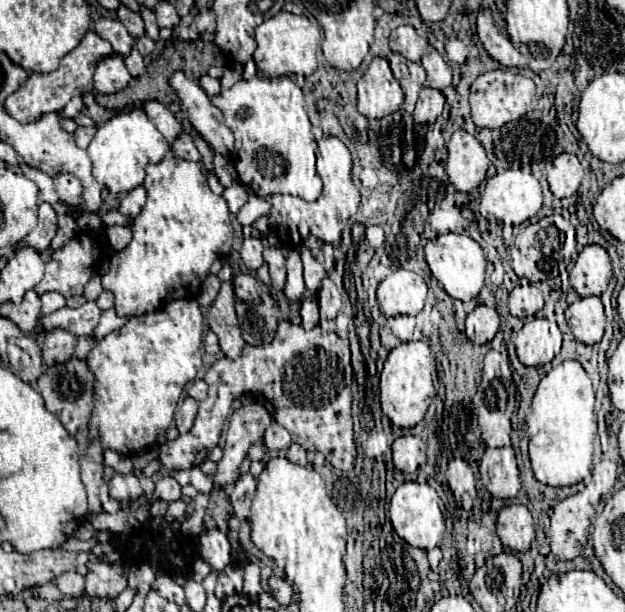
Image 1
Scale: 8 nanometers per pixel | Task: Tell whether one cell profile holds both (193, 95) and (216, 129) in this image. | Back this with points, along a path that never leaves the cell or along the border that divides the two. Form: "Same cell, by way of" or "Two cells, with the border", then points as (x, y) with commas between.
Same cell, by way of (205, 112)

